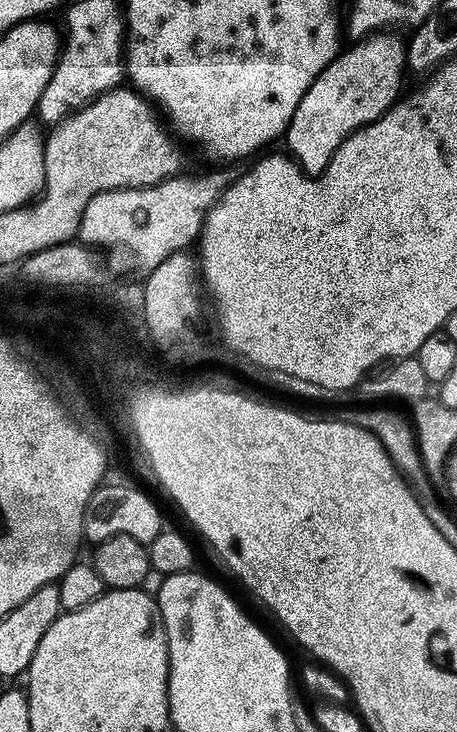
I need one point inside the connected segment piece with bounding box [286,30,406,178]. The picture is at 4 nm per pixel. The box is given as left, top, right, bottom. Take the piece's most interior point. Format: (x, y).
(362, 82)

